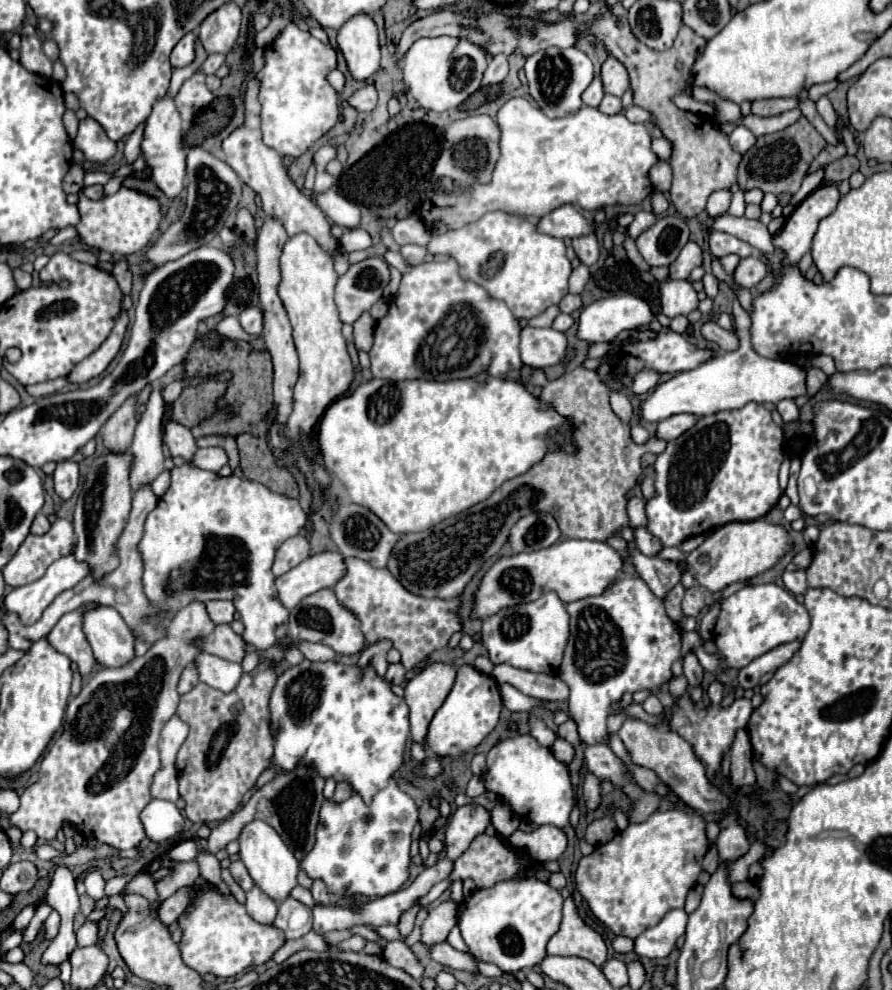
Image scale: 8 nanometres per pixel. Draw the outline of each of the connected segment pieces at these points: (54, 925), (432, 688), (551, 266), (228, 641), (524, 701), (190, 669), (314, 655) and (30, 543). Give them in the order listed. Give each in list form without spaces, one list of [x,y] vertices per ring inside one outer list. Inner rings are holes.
[[[53,910],[51,916],[45,920],[45,932],[43,932],[45,940],[53,940],[57,936],[57,932],[59,932],[59,920],[61,920],[59,914]]]
[[[435,662],[421,670],[405,686],[405,702],[411,714],[411,738],[419,744],[425,744],[429,724],[435,712],[441,708],[449,696],[455,682],[455,668]]]
[[[487,212],[457,230],[433,236],[427,244],[431,256],[449,256],[459,264],[463,280],[483,286],[491,298],[503,300],[517,320],[535,318],[567,294],[571,262],[559,238],[535,232],[535,224],[507,212]]]
[[[219,624],[203,644],[203,652],[221,656],[231,662],[243,662],[247,654],[247,642],[231,630],[229,624]]]
[[[510,684],[499,685],[499,691],[503,700],[503,705],[513,712],[529,711],[538,706],[540,701],[524,695]]]
[[[191,662],[191,664],[187,664],[187,668],[181,672],[181,678],[179,678],[179,682],[177,682],[177,694],[179,694],[179,696],[187,694],[191,688],[195,688],[197,682],[199,682],[199,678],[197,678],[197,666],[195,666],[195,662]]]
[[[301,642],[297,644],[297,648],[305,654],[307,660],[317,660],[317,662],[337,662],[337,652],[325,644],[309,644],[309,642]]]
[[[59,518],[43,536],[29,534],[19,552],[3,568],[5,582],[13,588],[35,582],[59,556],[71,552],[73,542],[73,524],[63,518]]]

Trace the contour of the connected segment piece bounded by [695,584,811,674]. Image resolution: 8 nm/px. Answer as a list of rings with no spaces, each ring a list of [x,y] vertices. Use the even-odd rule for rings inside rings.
[[[755,584],[743,586],[729,598],[721,600],[721,614],[713,628],[713,642],[717,654],[695,652],[703,670],[719,674],[723,670],[741,670],[757,656],[793,640],[803,640],[809,628],[809,614],[795,596],[777,584]]]

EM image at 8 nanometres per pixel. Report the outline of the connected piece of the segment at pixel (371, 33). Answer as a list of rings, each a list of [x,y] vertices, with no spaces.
[[[357,14],[347,20],[339,28],[337,44],[355,80],[367,80],[379,68],[379,36],[369,14]]]

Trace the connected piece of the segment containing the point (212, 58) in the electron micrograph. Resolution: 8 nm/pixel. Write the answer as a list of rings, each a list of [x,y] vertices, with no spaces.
[[[209,54],[201,66],[201,72],[203,74],[215,74],[225,62],[225,56],[223,54]]]

